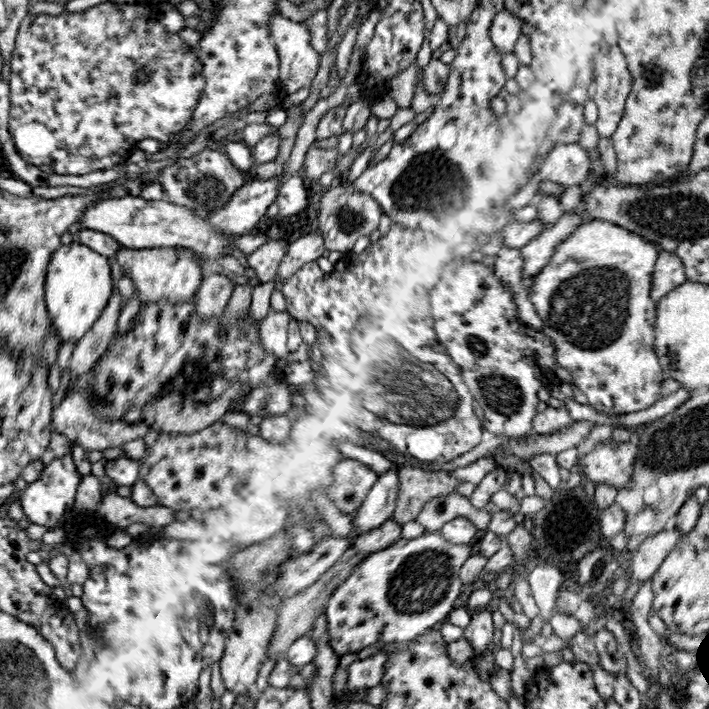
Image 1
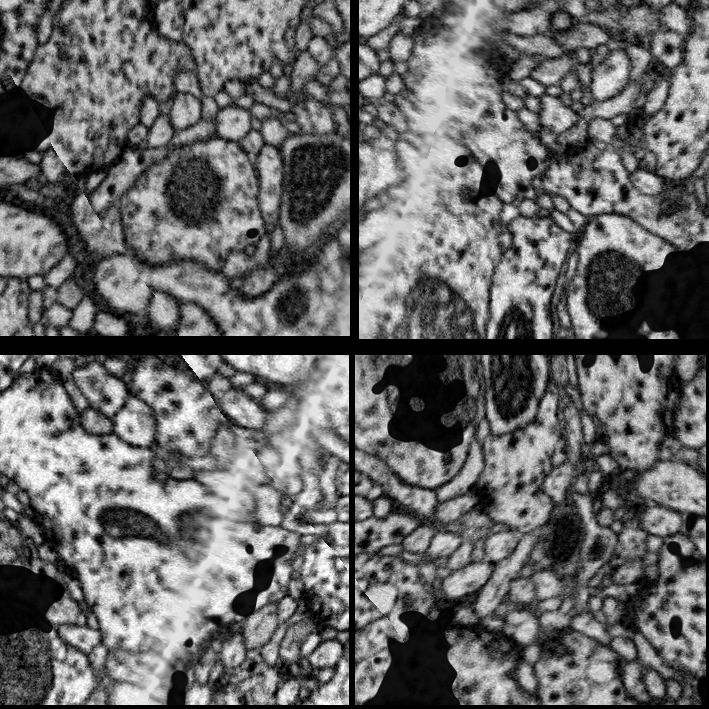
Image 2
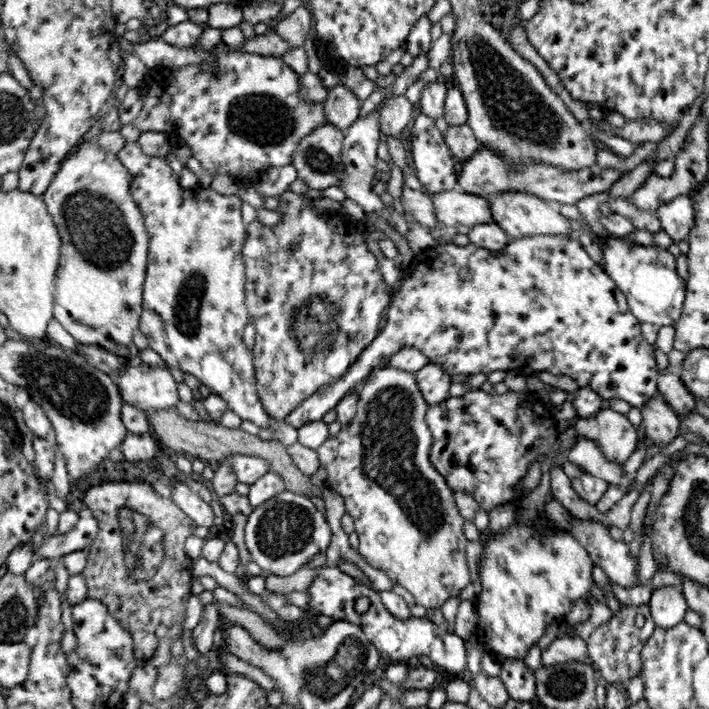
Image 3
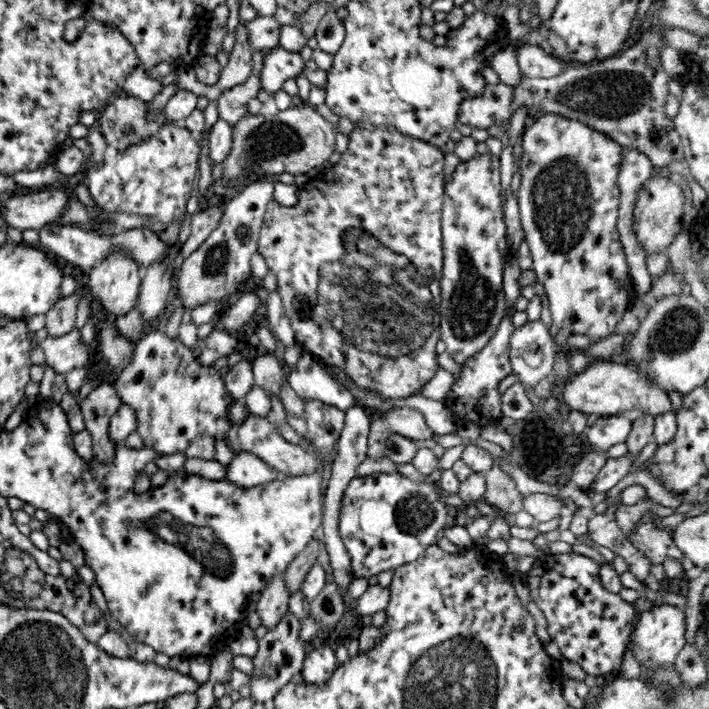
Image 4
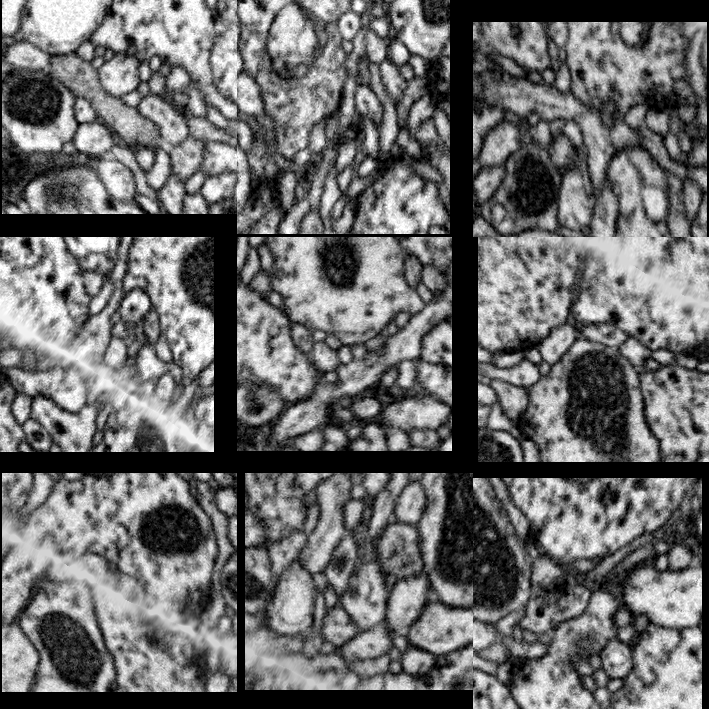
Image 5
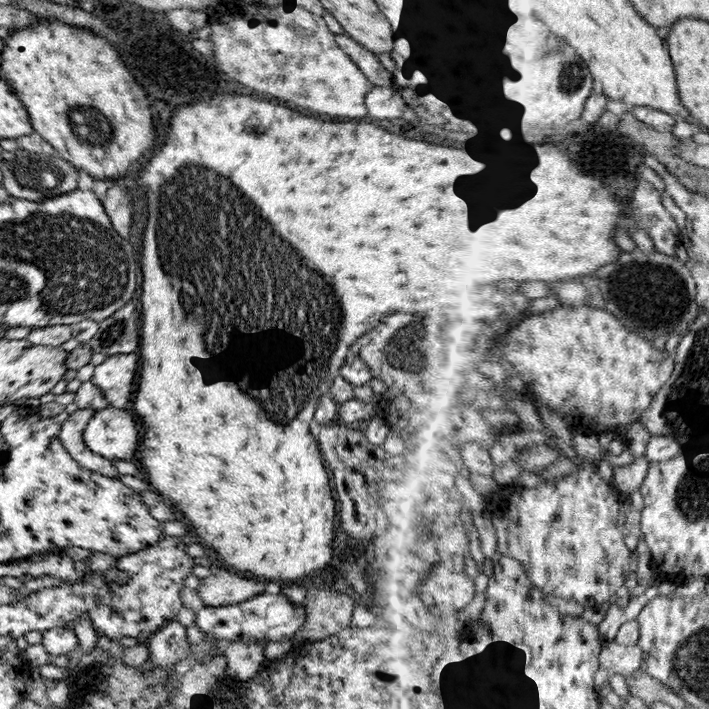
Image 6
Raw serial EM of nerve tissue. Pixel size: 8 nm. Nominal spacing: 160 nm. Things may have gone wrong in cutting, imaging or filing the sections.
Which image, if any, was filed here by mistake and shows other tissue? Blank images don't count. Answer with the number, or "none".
6

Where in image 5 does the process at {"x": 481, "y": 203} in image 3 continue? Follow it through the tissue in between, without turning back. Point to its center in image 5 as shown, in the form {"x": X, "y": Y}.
{"x": 374, "y": 643}

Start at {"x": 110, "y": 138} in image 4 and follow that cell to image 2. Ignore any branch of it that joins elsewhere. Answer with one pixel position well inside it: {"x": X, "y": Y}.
{"x": 184, "y": 109}

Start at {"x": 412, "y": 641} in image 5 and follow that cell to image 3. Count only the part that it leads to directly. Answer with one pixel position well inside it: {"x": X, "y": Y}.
{"x": 519, "y": 214}

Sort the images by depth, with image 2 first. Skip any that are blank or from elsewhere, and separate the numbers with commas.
2, 4, 1, 3, 5

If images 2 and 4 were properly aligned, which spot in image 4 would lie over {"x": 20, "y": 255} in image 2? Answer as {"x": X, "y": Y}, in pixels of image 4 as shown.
{"x": 7, "y": 293}

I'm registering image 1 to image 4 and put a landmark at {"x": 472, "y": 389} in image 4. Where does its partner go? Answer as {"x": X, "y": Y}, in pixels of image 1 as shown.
{"x": 513, "y": 454}

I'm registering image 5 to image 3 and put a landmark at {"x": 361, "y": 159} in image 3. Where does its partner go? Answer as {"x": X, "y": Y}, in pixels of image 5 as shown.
{"x": 305, "y": 580}

